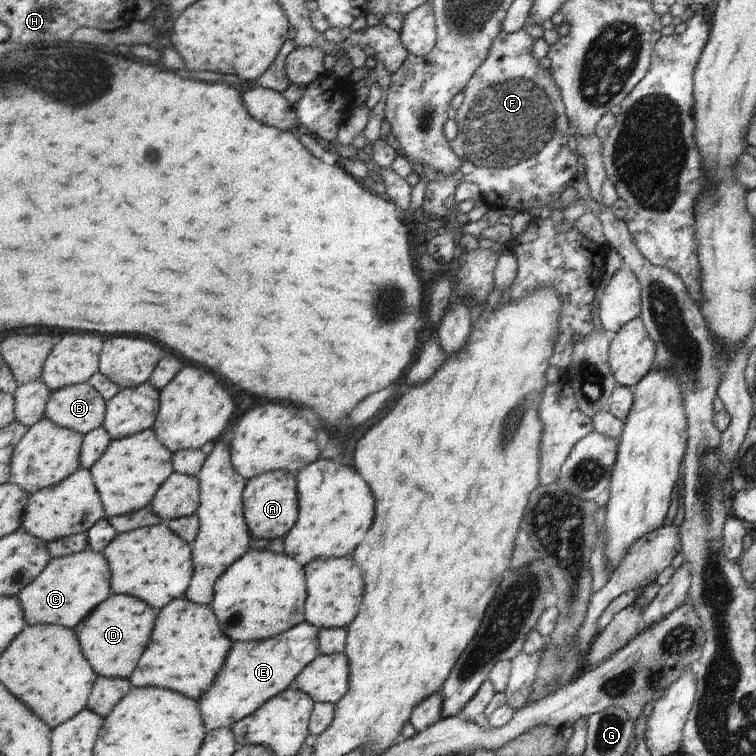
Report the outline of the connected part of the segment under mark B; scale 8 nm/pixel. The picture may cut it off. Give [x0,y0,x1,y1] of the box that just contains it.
[46,382,106,435]

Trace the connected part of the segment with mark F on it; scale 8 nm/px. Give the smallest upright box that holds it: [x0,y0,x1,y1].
[421,30,579,221]

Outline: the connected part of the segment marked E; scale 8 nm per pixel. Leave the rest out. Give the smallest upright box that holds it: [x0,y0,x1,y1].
[199,621,320,731]

